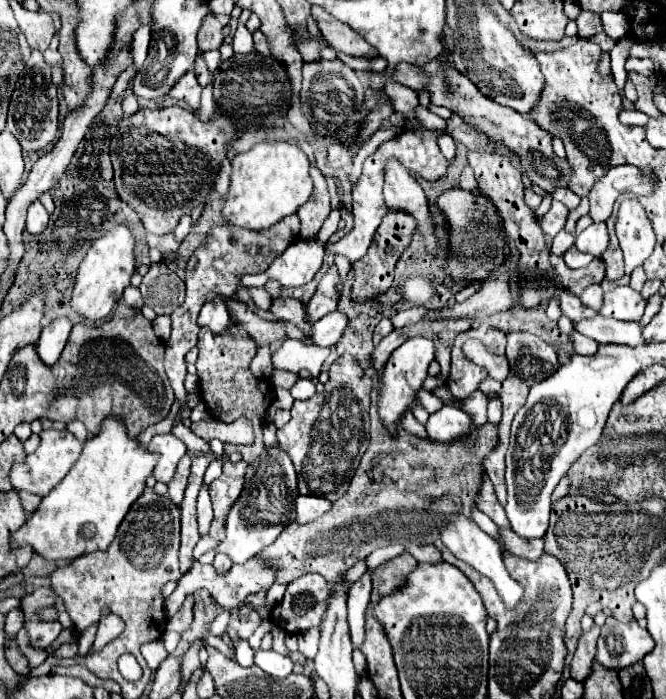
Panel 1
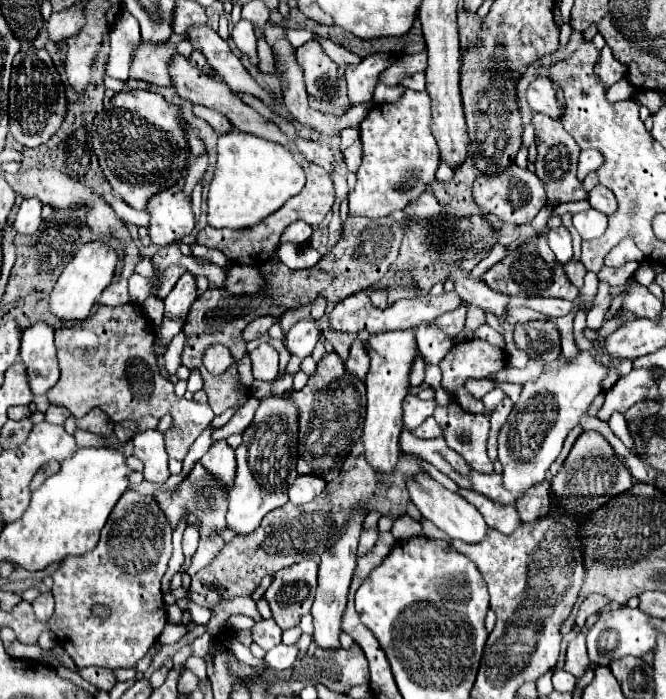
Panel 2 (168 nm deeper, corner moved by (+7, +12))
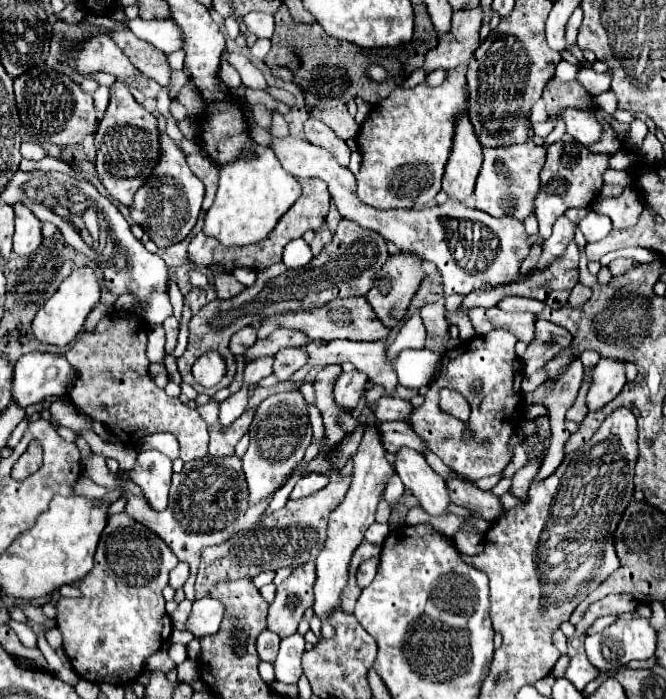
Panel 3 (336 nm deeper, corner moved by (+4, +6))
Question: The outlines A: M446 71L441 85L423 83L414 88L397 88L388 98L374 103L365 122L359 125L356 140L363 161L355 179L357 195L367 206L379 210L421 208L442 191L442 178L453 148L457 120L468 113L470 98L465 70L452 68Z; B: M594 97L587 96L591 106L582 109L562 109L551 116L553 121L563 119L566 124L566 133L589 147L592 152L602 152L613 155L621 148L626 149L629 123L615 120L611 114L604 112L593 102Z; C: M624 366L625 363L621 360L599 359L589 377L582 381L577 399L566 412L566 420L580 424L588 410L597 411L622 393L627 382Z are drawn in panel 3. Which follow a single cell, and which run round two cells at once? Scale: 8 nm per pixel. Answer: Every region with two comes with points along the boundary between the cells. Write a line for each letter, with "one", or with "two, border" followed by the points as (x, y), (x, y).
A: one
B: two, border (582, 108), (591, 113), (602, 128), (600, 140), (588, 146)
C: two, border (590, 375), (591, 383), (585, 394), (585, 404), (588, 409)

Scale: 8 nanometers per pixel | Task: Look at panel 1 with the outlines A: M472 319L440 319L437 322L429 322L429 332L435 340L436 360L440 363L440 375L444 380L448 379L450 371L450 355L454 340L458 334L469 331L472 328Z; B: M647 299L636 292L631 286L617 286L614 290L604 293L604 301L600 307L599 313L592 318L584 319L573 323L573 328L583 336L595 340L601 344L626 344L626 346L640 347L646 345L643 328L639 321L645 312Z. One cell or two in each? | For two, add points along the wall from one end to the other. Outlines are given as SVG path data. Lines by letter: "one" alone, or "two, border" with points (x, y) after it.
A: one
B: two, border (599, 313), (619, 319), (638, 323)

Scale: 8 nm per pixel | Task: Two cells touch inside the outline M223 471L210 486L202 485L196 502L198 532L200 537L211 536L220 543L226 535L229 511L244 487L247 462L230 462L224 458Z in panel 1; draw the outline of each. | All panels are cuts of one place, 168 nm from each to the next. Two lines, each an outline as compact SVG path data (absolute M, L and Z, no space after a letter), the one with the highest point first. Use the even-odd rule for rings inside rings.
M224 458L223 471L216 480L211 482L209 495L211 497L214 518L210 525L209 536L220 543L226 535L226 521L229 511L241 495L244 487L247 462L230 462Z
M202 485L196 502L196 514L198 522L198 532L200 537L209 535L210 525L214 518L212 510L211 497L209 495L209 487Z

